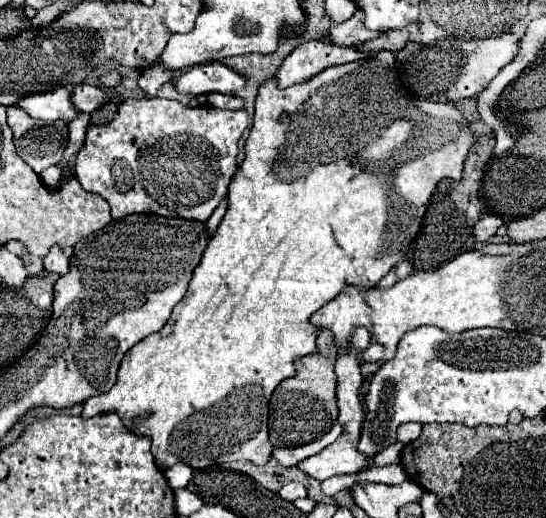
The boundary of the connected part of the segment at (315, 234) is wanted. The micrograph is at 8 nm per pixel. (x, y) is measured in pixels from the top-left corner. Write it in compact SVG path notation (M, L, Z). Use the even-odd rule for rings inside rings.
M379 52L379 54L377 54L377 56L375 56L375 58L365 58L365 60L359 60L359 62L351 62L351 64L341 64L341 66L331 66L331 68L325 68L325 70L323 70L323 72L319 72L319 74L315 74L315 76L313 76L313 78L309 78L309 80L305 80L305 82L299 82L299 84L293 84L293 86L289 86L289 88L283 88L283 90L281 90L281 88L279 88L279 86L277 86L277 78L275 78L275 76L271 76L271 78L269 78L269 80L265 80L265 82L263 82L263 84L261 84L261 86L259 86L259 94L257 94L257 102L255 102L255 116L253 116L253 128L251 128L251 134L249 134L249 138L247 138L247 142L245 142L245 160L243 160L243 162L241 162L241 166L239 166L239 170L237 170L237 172L235 172L235 174L233 174L233 178L231 178L231 184L229 184L229 196L227 196L227 200L229 200L229 210L227 210L227 214L225 214L225 218L223 218L223 220L221 220L221 224L219 224L219 228L217 228L217 230L215 230L215 234L213 234L213 238L211 238L211 242L209 242L209 244L207 244L207 248L205 248L205 252L203 252L203 258L201 258L201 262L199 262L199 266L197 266L197 268L195 268L195 270L193 270L193 278L191 278L191 282L189 282L189 290L187 290L187 294L185 294L185 296L183 296L183 300L181 300L181 302L179 302L179 304L177 304L177 306L175 306L175 308L173 308L173 312L171 312L171 318L169 318L169 320L167 320L167 324L165 324L165 326L163 326L163 330L161 330L161 332L157 332L157 334L151 334L151 336L147 336L147 338L143 338L143 340L141 340L141 342L137 342L137 344L135 344L135 346L133 346L133 348L131 348L131 350L129 350L129 352L127 352L127 354L125 354L125 356L123 356L123 362L121 362L121 366L119 366L119 374L117 374L117 382L115 382L115 386L113 386L113 388L111 388L111 390L109 390L109 392L105 392L105 394L99 394L99 396L93 396L93 398L89 398L89 400L87 400L87 402L85 402L85 408L83 408L83 414L81 414L81 416L83 416L83 418L89 418L89 416L97 416L97 414L107 414L107 412L115 412L115 414L119 414L119 416L121 416L121 420L123 420L123 424L125 424L125 426L127 426L127 428L129 428L129 430L131 430L131 432L133 432L133 434L139 434L139 436L149 436L149 438L151 438L151 440L153 440L153 456L155 456L155 458L157 458L157 462L159 462L159 464L161 464L161 466L165 466L165 468L167 468L167 466L173 466L173 464L177 464L177 462L181 462L181 460L183 460L183 462L185 462L185 464L187 464L187 462L191 462L191 458L211 458L211 454L215 454L215 458L219 458L219 462L233 462L233 460L249 460L249 462L253 462L253 464L267 464L267 462L269 462L269 458L271 458L271 452L273 452L273 444L271 444L271 442L269 442L269 428L267 428L267 416L269 416L269 398L271 398L271 394L273 394L273 390L275 390L275 388L277 388L277 384L279 384L279 382L281 382L281 380L285 380L285 378L291 378L291 374L295 374L295 366L293 366L293 360L295 360L295 358L301 358L301 356L305 356L305 354L315 354L315 352L317 352L317 346L315 346L315 338L317 338L317 332L319 332L319 330L317 330L317 328L315 328L315 326L313 326L313 324L311 324L311 316L313 316L313 314L315 314L315 312L317 312L317 310L319 310L319 308L321 308L321 306L325 306L325 304L327 304L327 302L329 302L329 300L333 300L333 298L335 298L335 296L337 296L337 294L341 294L341 292L343 292L343 290L345 290L345 288L347 288L347 286L355 286L355 288L373 288L373 286L375 286L375 284L377 284L377 282L379 282L379 280L381 280L381 278L383 278L383 276L385 276L385 274L387 274L387 272L389 272L389 270L391 270L391 268L393 268L393 266L395 266L395 264L397 264L397 262L399 262L399 260L403 260L403 258L405 258L405 256L407 256L407 252L409 252L409 246L411 246L411 242L413 242L413 240L415 240L415 234L419 234L419 226L421 226L421 224L423 224L423 222L421 222L421 218L427 218L427 220L425 220L425 228L427 228L427 246L429 246L429 242L431 242L431 244L435 244L435 246L459 246L459 226L461 226L461 220L459 220L459 214L483 214L483 206L481 206L481 200L479 200L479 188L481 188L481 180L483 180L483 174L485 174L485 164L487 164L487 162L489 162L489 158L491 158L491 154L493 154L493 138L491 138L491 136L489 136L489 132L491 132L491 128L489 128L489 126L487 126L487 124L485 124L485 123L484 123L484 122L483 122L483 120L478 120L478 121L476 121L476 122L475 122L475 128L469 128L469 122L467 122L467 118L465 118L465 116L463 116L463 114L461 114L461 110L459 110L459 108L457 108L457 106L455 106L455 104L451 104L451 102L429 102L429 100L413 100L413 98L411 98L411 94L409 94L409 92L407 92L407 90L405 90L405 88L403 88L403 86L401 86L401 84L397 84L397 76L395 76L395 74L397 74L397 72L395 72L395 64L393 64L393 62L395 62L395 56L393 56L393 54L391 54L391 52ZM367 108L377 108L377 112L375 112L375 114L373 114L373 116L365 116L365 114L363 114L363 112L361 112L361 110L367 110ZM443 180L451 180L451 182L459 182L459 180L461 180L461 182L459 182L459 210L455 210L455 202L451 202L451 182L443 182Z

